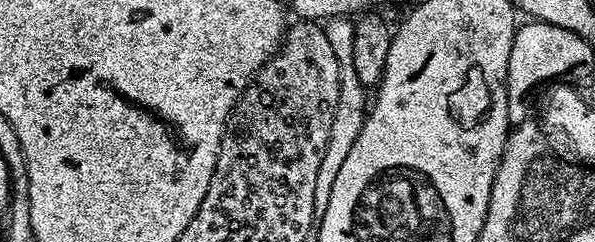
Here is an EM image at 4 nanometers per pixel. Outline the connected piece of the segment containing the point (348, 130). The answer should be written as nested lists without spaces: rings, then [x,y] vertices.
[[[330,17],[323,26],[326,40],[334,50],[334,59],[340,64],[340,90],[338,91],[338,107],[334,110],[334,123],[330,123],[330,143],[326,143],[326,155],[322,155],[322,167],[318,167],[318,183],[314,183],[314,222],[318,223],[326,211],[326,203],[330,203],[330,187],[334,179],[338,179],[338,170],[346,155],[350,155],[350,147],[354,147],[354,139],[358,139],[358,131],[362,131],[364,121],[370,112],[370,93],[358,79],[354,71],[354,24],[348,17]]]

